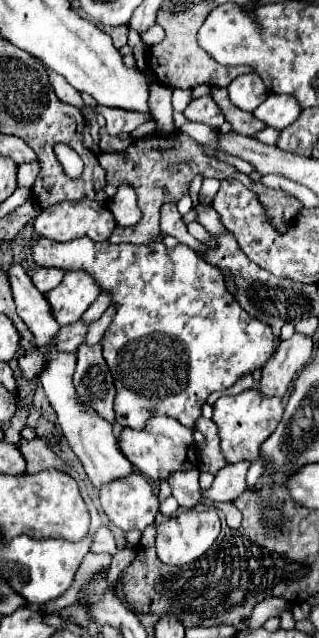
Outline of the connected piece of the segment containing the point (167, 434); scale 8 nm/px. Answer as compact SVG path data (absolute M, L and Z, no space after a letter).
M155 416L143 430L123 428L119 434L119 450L125 458L151 480L165 480L175 470L191 470L197 466L197 452L193 440L193 428L179 424L167 416Z

